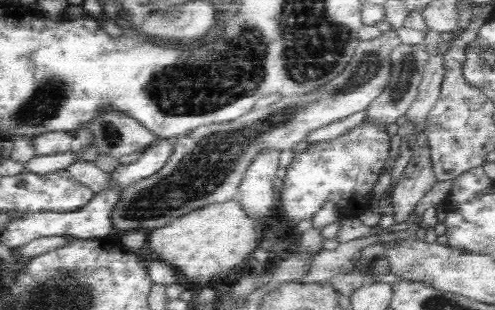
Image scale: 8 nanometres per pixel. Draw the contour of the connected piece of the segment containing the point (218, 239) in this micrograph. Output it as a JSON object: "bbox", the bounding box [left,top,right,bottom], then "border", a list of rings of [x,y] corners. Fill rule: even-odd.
{"bbox":[147,200,258,282],"border":[[[235,200],[226,204],[208,204],[154,229],[147,238],[151,257],[169,264],[174,270],[178,268],[186,278],[197,282],[201,278],[209,280],[228,274],[232,268],[258,252],[253,222],[240,210]]]}

